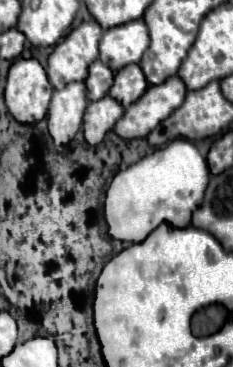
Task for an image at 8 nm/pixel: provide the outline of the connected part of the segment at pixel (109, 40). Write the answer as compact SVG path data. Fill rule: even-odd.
M132 20L104 32L100 42L100 60L106 62L110 70L118 72L128 64L140 62L148 44L150 36L144 20Z

